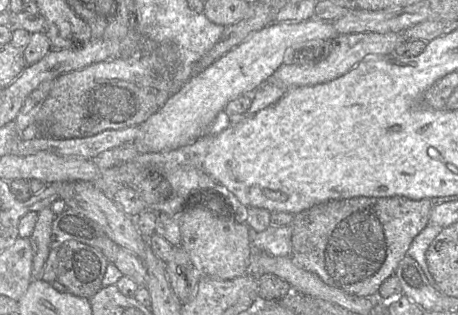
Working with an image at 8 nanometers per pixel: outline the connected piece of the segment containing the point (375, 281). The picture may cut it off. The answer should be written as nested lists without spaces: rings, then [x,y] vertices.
[[[353,197],[351,199],[330,200],[306,209],[296,215],[292,221],[291,258],[300,268],[317,274],[327,285],[360,297],[377,297],[382,282],[394,275],[399,262],[406,255],[412,240],[428,225],[430,213],[434,207],[430,199],[412,200],[406,197]]]

